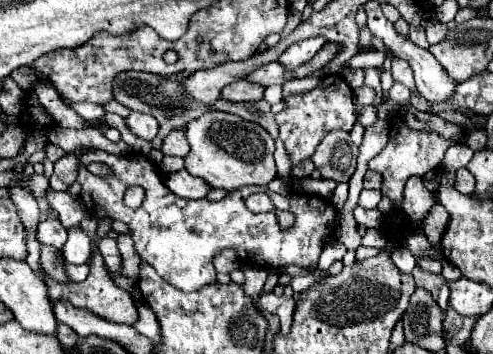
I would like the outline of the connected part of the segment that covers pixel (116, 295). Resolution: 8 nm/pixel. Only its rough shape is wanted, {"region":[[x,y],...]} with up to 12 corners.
{"region":[[100,252],[84,282],[42,274],[52,304],[68,300],[100,318],[134,324],[130,294],[110,280]]}

